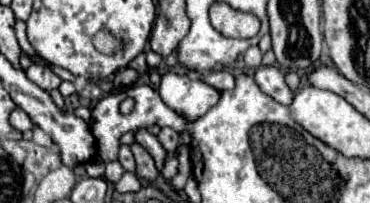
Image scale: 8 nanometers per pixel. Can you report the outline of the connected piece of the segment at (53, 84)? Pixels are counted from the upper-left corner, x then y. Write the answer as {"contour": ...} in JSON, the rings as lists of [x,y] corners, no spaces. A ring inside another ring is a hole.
{"contour":[[[32,63],[28,69],[26,69],[26,75],[30,81],[34,81],[40,89],[44,91],[52,91],[52,89],[58,89],[58,85],[62,83],[62,79],[52,73],[48,67],[42,67],[42,65],[36,65]]]}

